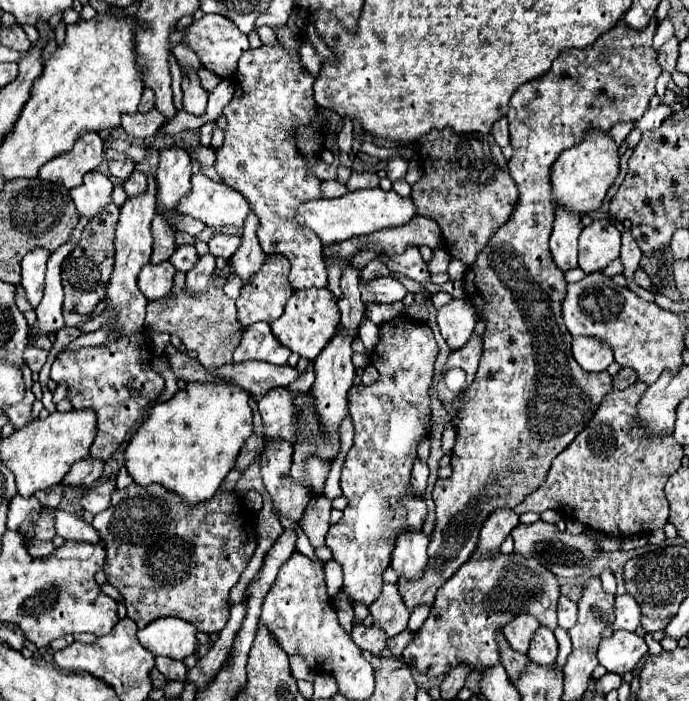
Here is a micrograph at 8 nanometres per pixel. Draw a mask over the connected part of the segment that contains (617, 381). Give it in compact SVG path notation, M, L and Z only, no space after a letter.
M623 367L615 377L613 377L613 387L615 389L625 389L637 381L637 373L631 367Z

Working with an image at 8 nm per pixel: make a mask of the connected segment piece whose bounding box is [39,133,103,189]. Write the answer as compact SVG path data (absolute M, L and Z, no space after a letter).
M95 133L81 135L69 153L63 153L39 169L39 177L51 183L63 183L67 189L79 187L85 173L93 171L103 159L103 139Z

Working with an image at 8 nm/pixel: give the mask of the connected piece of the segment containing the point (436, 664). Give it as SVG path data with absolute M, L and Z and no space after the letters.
M475 549L471 559L463 563L437 591L433 609L413 641L405 647L403 659L407 665L429 677L447 675L457 665L469 665L473 669L497 665L497 633L507 625L507 621L517 613L529 613L537 617L541 625L555 629L557 599L559 579L549 569L543 569L543 565L533 557L523 557L517 551L505 555L501 549L493 549L489 553Z

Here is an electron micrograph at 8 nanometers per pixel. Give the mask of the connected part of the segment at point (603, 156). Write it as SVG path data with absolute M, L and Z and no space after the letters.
M589 131L581 143L573 145L571 149L565 149L553 165L551 185L553 185L553 195L557 201L557 207L571 209L579 215L585 215L591 209L599 209L605 199L607 189L615 183L617 175L619 175L617 143L611 139L609 133Z

